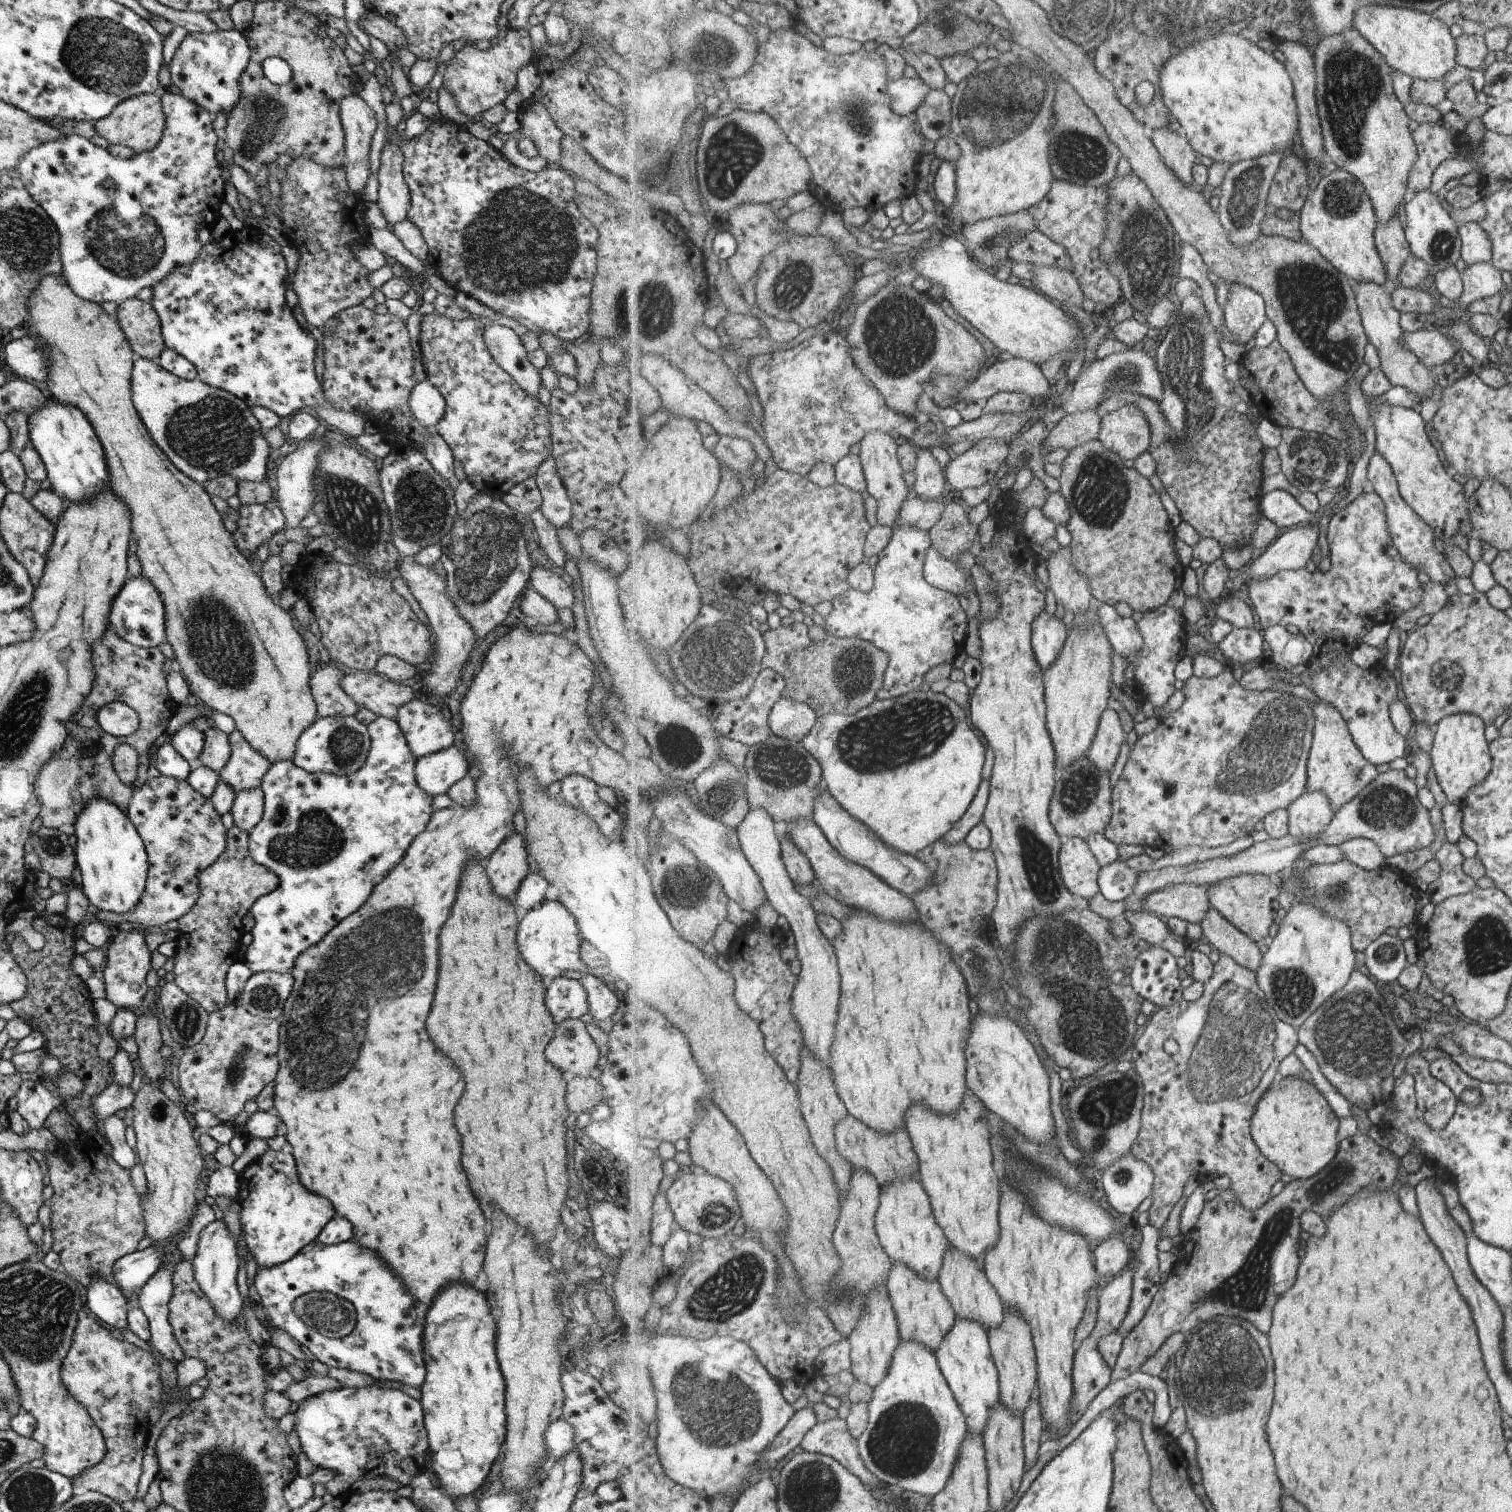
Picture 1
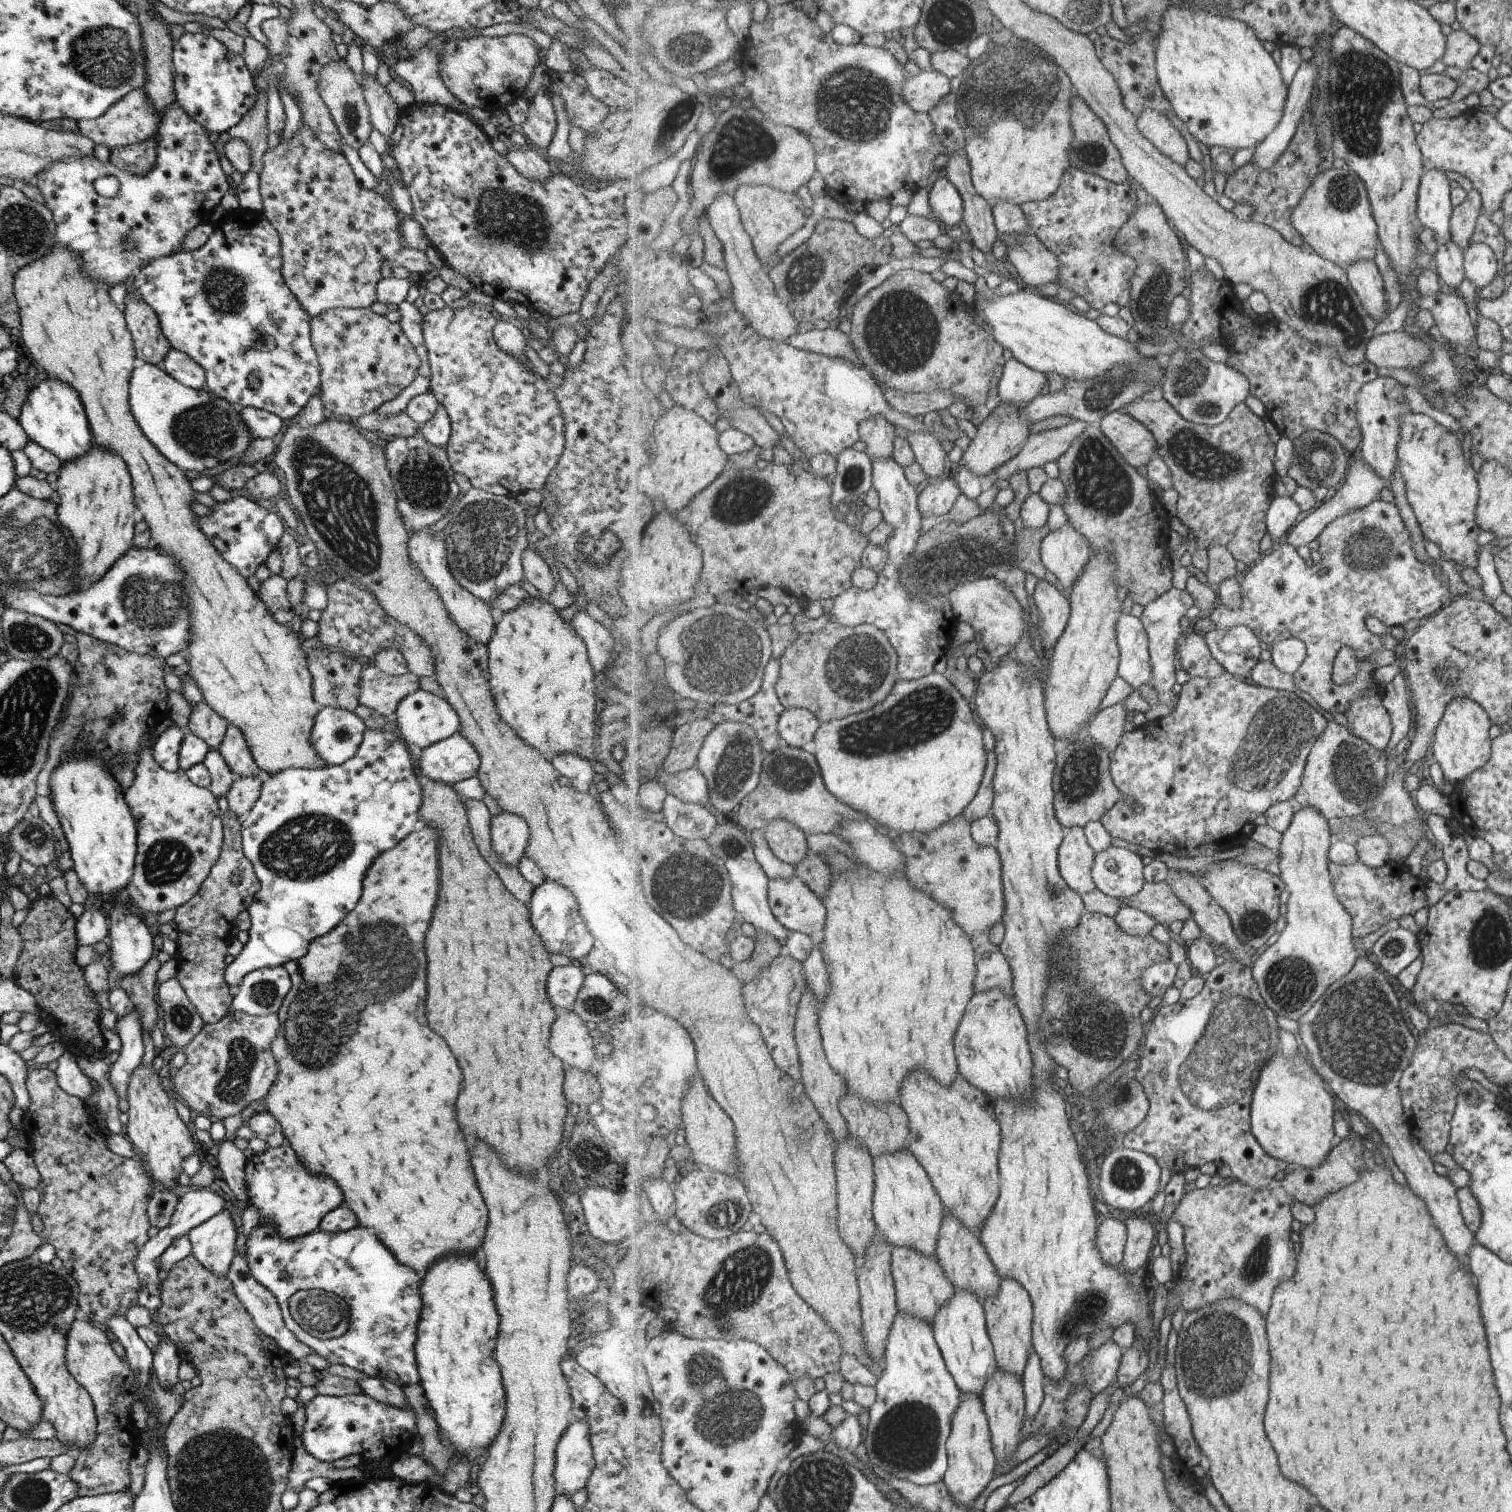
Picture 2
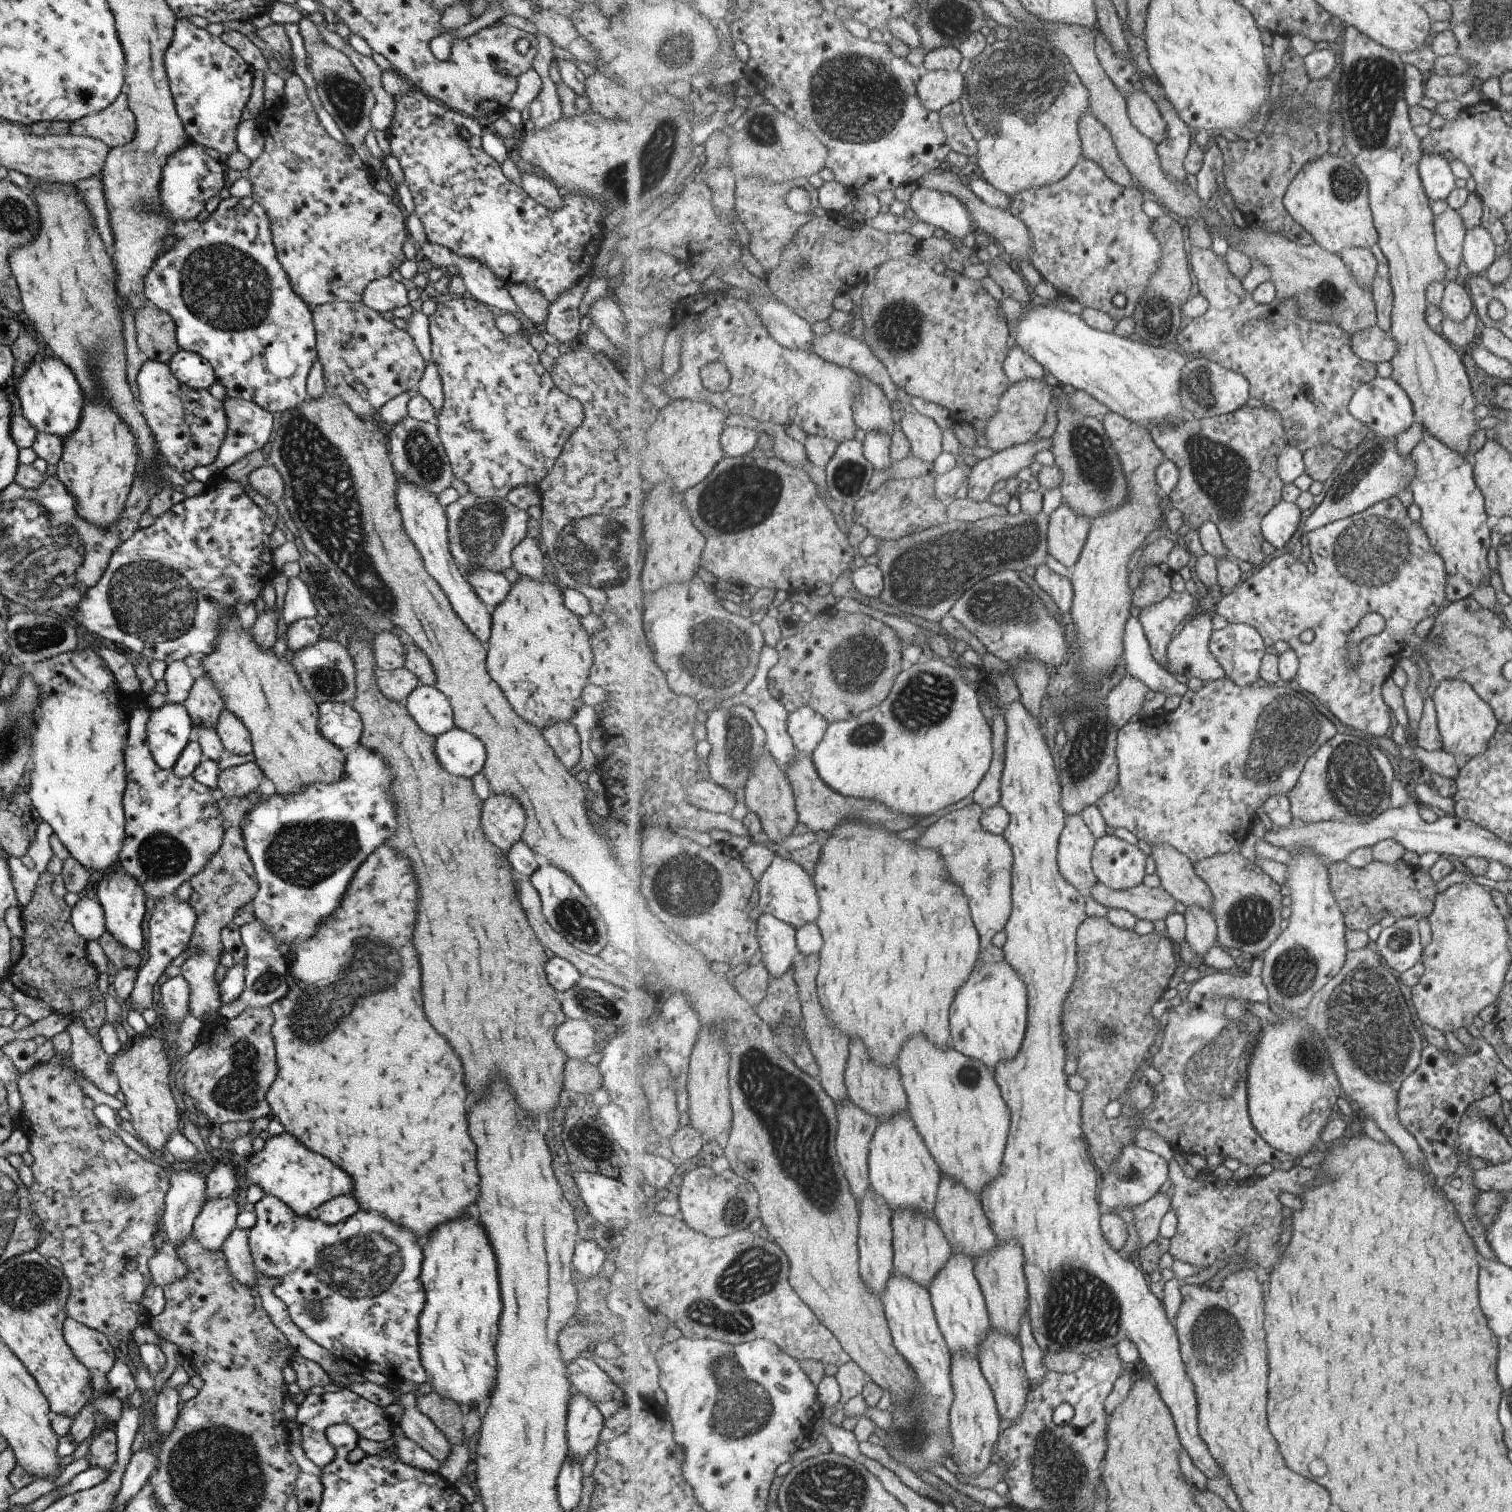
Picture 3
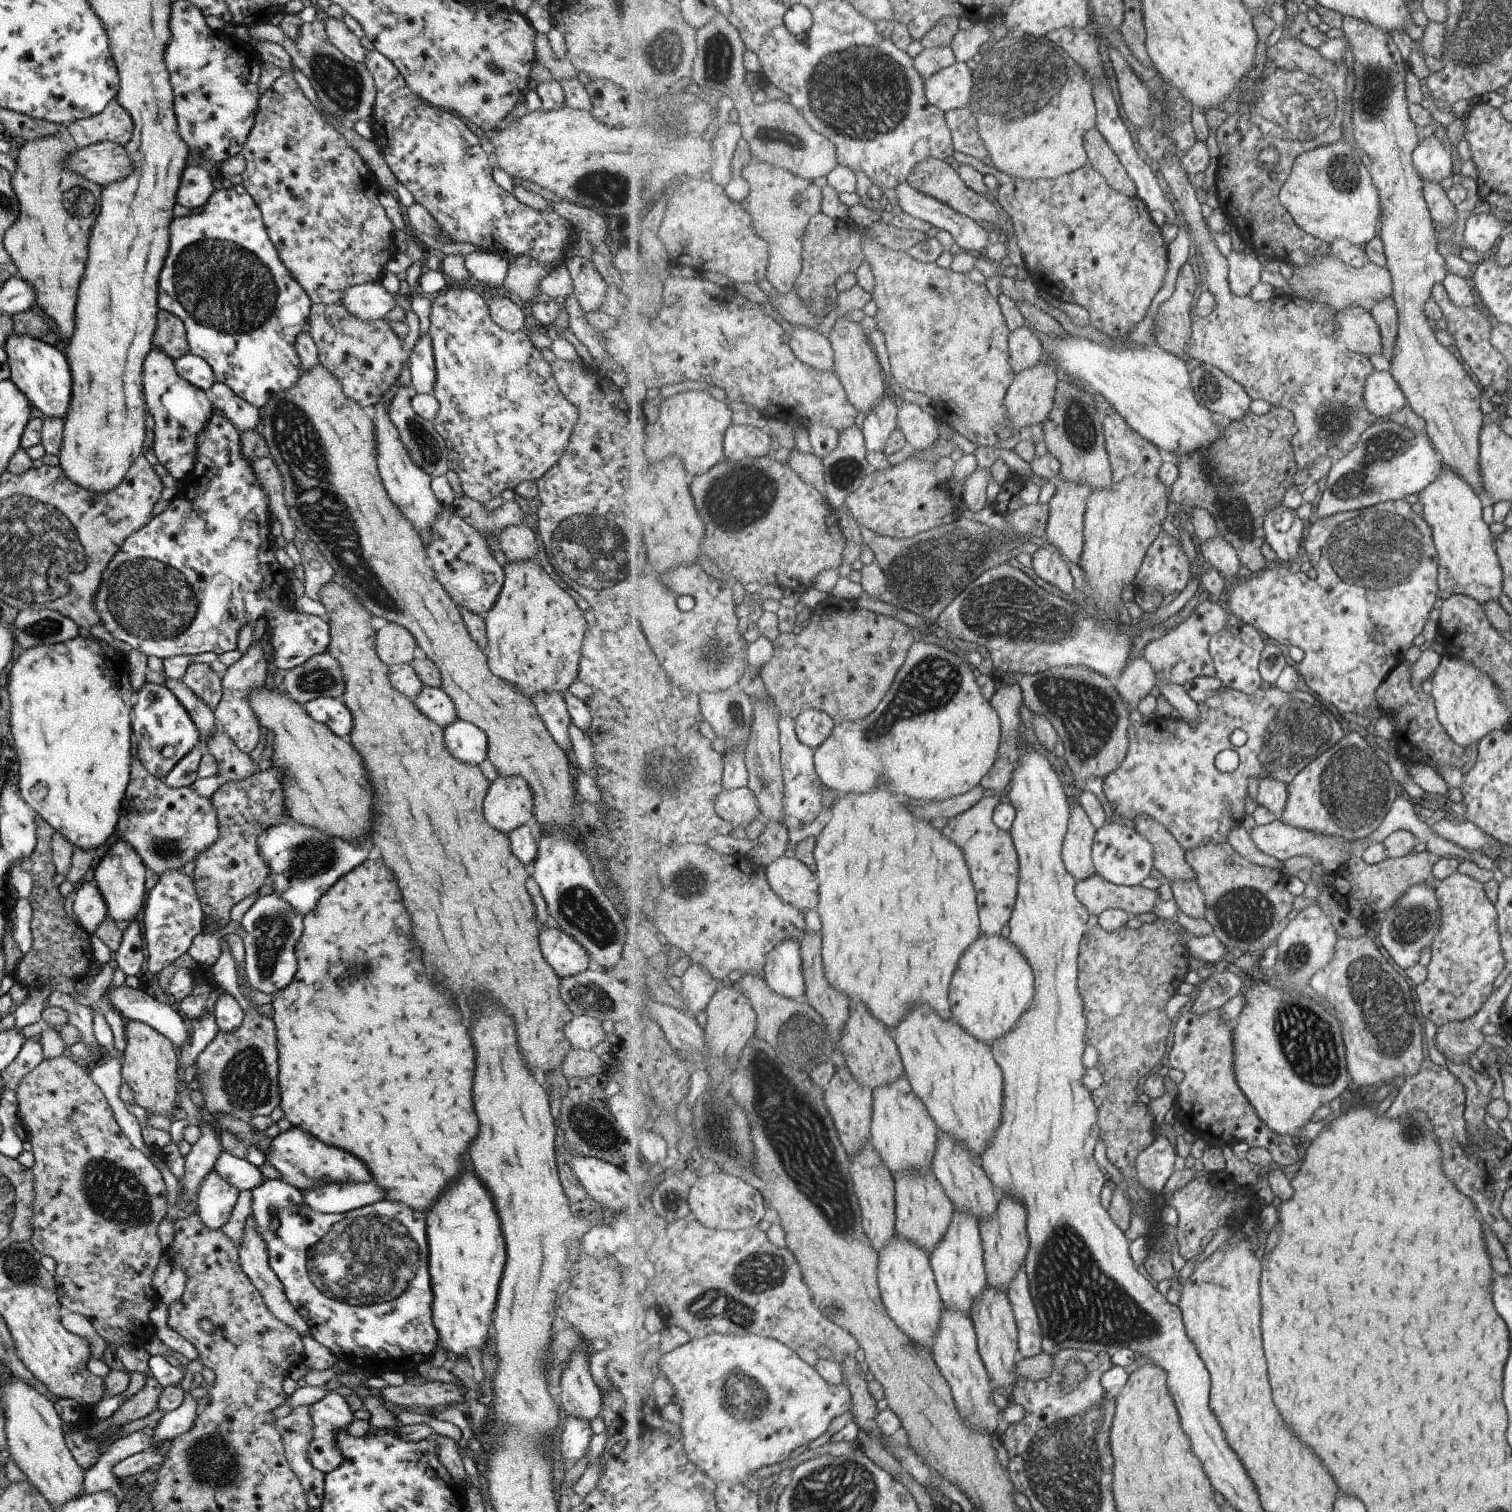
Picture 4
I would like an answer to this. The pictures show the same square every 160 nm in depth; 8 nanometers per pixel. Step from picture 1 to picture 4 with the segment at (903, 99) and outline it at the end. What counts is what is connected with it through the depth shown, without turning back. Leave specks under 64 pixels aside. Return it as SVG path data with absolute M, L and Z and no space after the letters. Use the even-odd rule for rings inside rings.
M956 63L930 76L925 81L926 96L930 103L942 111L970 107L973 102L975 74L965 63Z

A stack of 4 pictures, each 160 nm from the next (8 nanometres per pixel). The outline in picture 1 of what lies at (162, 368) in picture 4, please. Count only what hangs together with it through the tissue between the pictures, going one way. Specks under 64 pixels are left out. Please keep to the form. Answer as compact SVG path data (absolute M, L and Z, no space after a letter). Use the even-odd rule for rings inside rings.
M141 357L132 363L130 391L133 408L152 441L187 478L199 484L221 475L232 476L237 481L265 479L265 462L271 450L250 407L242 400L224 390L203 384L198 378L190 381L177 378L163 370L156 360Z

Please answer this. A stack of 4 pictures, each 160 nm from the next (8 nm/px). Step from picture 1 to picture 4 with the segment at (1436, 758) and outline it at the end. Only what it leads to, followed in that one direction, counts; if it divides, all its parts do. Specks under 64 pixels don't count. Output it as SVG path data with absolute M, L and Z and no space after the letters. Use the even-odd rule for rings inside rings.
M1443 655L1440 665L1432 677L1432 695L1436 698L1436 709L1441 724L1451 738L1462 747L1477 743L1485 735L1503 728L1511 712L1501 704L1499 689L1494 682L1474 664L1463 657Z

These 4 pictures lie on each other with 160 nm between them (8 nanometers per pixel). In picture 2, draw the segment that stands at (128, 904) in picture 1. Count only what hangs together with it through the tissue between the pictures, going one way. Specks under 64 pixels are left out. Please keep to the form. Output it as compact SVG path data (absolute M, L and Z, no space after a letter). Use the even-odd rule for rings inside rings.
M65 756L51 772L51 778L48 780L49 800L54 813L56 814L57 820L59 821L63 836L65 837L66 843L68 844L67 850L70 852L70 858L73 861L72 869L76 872L79 877L80 883L86 888L87 894L93 900L98 895L111 894L111 892L117 892L121 888L125 888L129 879L132 875L134 854L136 851L136 830L129 812L129 807L126 805L123 790L120 784L110 775L110 772L106 769L104 762L101 757L74 757Z

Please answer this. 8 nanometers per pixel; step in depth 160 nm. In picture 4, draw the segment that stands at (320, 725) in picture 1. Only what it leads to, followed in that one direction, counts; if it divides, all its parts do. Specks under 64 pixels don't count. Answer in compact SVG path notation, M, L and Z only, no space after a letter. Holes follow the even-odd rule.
M317 697L303 707L311 720L325 724L336 737L347 736L353 726L349 709L345 708L340 698Z

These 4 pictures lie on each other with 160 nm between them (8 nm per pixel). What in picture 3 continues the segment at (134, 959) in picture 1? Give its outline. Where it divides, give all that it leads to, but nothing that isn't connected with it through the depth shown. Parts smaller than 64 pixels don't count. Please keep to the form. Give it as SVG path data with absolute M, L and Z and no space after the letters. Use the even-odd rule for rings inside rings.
M119 864L105 872L96 885L98 903L104 914L105 931L109 931L119 944L129 950L137 951L143 946L143 934L141 933L141 920L145 914L145 896L141 885L138 885L130 874L127 874Z

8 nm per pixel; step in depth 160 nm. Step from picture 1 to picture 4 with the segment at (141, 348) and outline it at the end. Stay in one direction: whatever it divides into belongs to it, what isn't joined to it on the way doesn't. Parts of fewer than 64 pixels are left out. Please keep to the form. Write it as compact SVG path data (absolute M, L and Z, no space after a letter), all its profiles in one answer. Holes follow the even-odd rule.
M157 311L155 330L150 341L153 349L163 351L173 361L188 352L182 320L165 311Z

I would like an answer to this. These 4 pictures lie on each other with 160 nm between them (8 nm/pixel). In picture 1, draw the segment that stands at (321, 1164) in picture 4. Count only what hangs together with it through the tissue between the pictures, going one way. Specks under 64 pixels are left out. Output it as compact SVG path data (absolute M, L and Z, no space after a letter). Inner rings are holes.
M289 1149L267 1152L250 1162L239 1173L238 1191L235 1196L240 1206L240 1228L244 1234L247 1255L255 1259L257 1267L270 1267L288 1261L306 1244L316 1240L322 1226L335 1214L332 1202L328 1198L309 1192L297 1176L296 1164Z

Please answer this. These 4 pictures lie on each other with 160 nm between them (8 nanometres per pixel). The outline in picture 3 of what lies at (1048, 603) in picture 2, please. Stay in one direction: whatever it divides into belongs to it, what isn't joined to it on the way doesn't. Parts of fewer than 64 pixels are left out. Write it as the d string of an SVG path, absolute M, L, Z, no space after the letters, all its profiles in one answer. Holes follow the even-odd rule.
M1047 565L1036 568L1035 580L1038 586L1057 604L1059 612L1071 612L1074 601L1074 588L1071 576L1061 576Z

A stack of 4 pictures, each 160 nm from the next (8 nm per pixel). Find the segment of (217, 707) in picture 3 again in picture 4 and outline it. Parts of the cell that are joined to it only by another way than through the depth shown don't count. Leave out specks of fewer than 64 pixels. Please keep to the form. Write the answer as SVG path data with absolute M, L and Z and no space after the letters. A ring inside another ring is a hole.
M190 662L183 673L182 681L211 710L216 707L222 693L220 679L207 663Z

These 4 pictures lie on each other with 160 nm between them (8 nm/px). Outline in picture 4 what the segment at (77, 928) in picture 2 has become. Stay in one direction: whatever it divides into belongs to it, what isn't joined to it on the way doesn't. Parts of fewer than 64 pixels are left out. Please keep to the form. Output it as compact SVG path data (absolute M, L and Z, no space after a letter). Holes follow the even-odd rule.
M92 880L82 883L79 888L73 890L71 896L72 911L77 917L76 921L91 936L97 924L108 914L102 894Z

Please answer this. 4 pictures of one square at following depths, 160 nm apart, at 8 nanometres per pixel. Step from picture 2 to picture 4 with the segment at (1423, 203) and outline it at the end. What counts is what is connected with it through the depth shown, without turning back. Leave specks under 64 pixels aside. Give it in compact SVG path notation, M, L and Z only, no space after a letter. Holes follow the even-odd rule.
M1434 134L1420 141L1414 152L1414 162L1422 178L1434 181L1447 178L1454 169L1451 151L1445 148L1441 135Z

